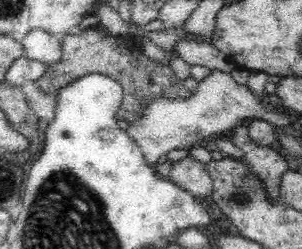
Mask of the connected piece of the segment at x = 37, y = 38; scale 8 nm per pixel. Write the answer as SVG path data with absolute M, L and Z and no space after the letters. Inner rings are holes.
M42 29L31 30L19 42L24 56L31 60L51 65L62 58L62 41Z

